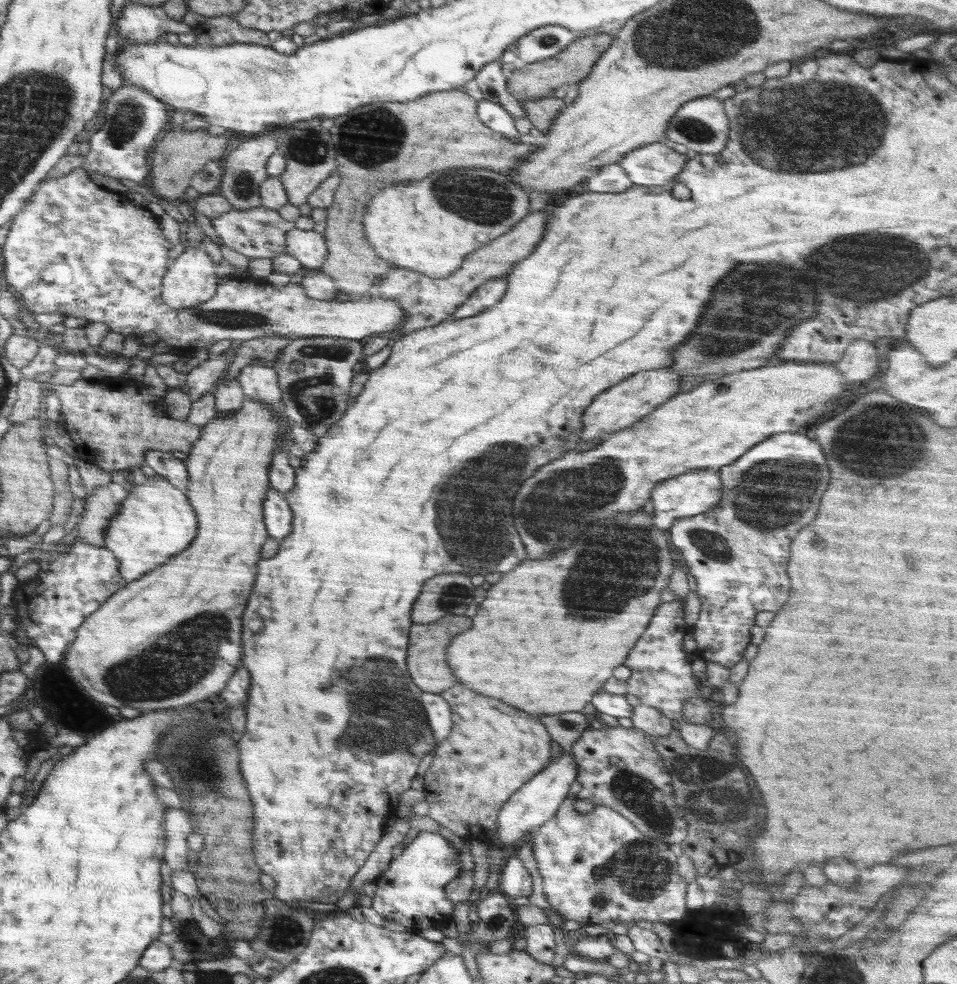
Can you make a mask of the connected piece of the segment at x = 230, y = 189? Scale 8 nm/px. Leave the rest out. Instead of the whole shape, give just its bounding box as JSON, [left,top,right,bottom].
[218,132,280,210]

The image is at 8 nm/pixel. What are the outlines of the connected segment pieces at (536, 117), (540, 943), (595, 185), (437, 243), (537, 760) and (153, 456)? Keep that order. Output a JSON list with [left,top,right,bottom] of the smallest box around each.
[[520,95,566,134],[523,924,555,965],[586,162,632,193],[362,168,530,278],[424,686,552,846],[145,451,189,489]]

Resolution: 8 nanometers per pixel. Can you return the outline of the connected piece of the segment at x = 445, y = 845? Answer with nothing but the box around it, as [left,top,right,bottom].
[371,832,462,935]

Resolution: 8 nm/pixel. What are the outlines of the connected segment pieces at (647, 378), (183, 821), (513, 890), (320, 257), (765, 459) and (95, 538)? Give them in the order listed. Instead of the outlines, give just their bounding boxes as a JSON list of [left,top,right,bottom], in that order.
[[577,367,682,449],[163,808,194,871],[498,856,533,900],[284,226,328,269],[669,432,830,668],[76,483,129,547]]

